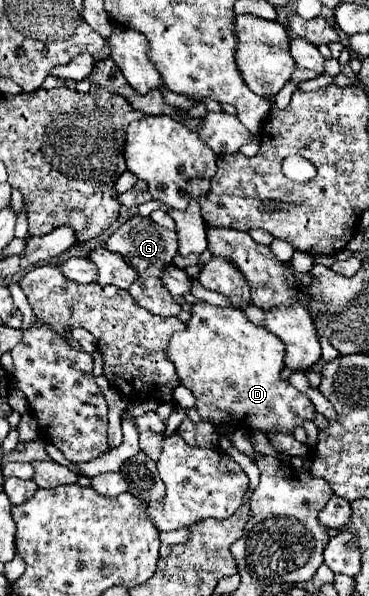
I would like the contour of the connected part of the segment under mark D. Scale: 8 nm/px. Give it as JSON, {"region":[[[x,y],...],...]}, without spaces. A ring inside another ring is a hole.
{"region":[[[194,303],[190,311],[190,321],[186,329],[174,333],[168,343],[168,361],[174,363],[180,383],[192,391],[196,397],[196,411],[204,421],[228,425],[230,419],[238,417],[248,429],[260,429],[266,435],[270,431],[292,433],[304,421],[314,421],[316,409],[310,399],[292,387],[288,381],[282,381],[280,373],[284,367],[284,343],[264,327],[252,325],[244,311],[230,309],[230,307],[214,307],[208,303]]]}

